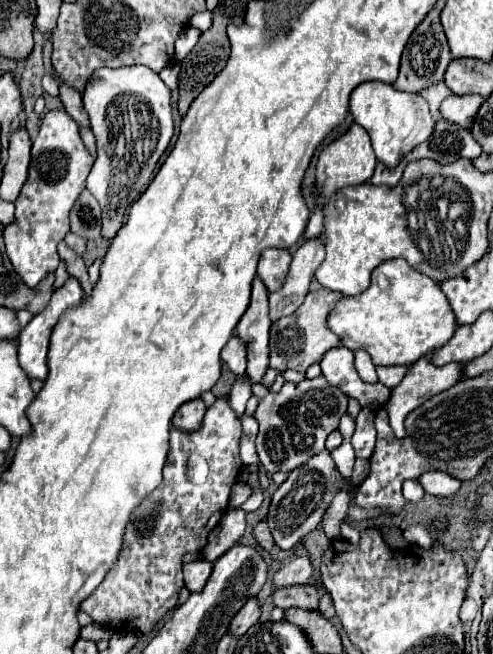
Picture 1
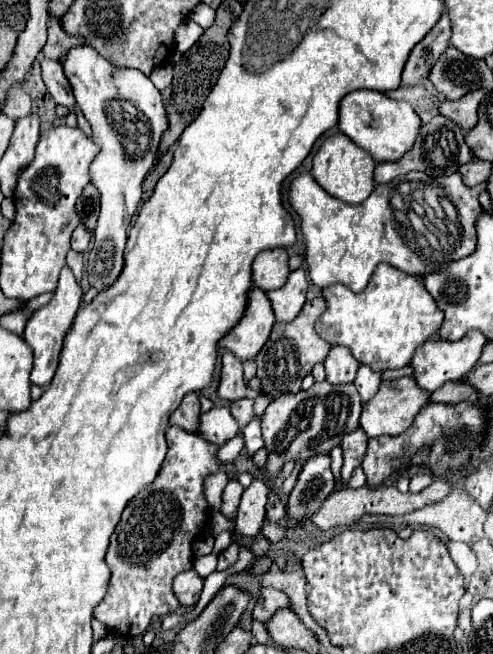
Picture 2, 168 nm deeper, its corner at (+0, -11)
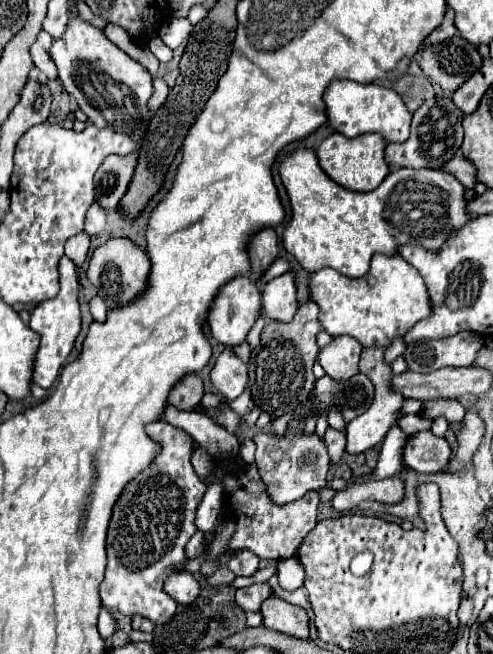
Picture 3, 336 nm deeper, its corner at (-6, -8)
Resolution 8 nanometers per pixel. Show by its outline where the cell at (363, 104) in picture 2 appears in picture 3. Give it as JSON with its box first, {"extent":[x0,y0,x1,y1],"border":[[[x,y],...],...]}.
{"extent":[326,81,412,143],"border":[[[332,81],[326,89],[326,117],[330,125],[344,137],[356,137],[364,133],[380,133],[388,143],[404,143],[410,135],[412,113],[402,103],[400,95],[388,87],[362,85],[356,81]]]}

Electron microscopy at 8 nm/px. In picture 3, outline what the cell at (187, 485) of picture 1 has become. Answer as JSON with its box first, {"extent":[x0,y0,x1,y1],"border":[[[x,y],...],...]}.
{"extent":[100,421,206,625],"border":[[[154,421],[146,425],[146,435],[160,445],[160,451],[150,469],[138,473],[114,503],[106,535],[108,567],[100,585],[100,599],[106,609],[118,609],[128,617],[140,613],[156,625],[162,625],[176,611],[176,601],[162,591],[162,585],[164,579],[174,573],[174,563],[186,563],[184,547],[196,533],[194,515],[206,485],[188,461],[194,449],[188,433]]]}

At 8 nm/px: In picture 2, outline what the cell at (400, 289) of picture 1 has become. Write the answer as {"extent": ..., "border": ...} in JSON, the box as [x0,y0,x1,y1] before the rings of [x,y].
{"extent":[316,264,444,372],"border":[[[380,264],[376,272],[372,274],[366,290],[354,294],[342,284],[324,288],[324,298],[328,304],[328,310],[318,318],[316,322],[316,332],[320,338],[324,338],[332,346],[346,346],[354,354],[354,358],[360,364],[370,366],[374,372],[384,372],[384,370],[394,370],[410,364],[412,354],[416,348],[420,348],[426,340],[438,334],[440,324],[444,322],[444,312],[440,312],[436,300],[428,296],[428,290],[424,288],[424,282],[420,278],[414,278],[394,266]]]}

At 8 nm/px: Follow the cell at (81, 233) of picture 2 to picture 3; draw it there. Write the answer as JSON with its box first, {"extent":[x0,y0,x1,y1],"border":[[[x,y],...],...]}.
{"extent":[84,203,106,235],"border":[[[92,203],[84,219],[84,231],[88,235],[98,235],[104,229],[104,223],[106,223],[106,209],[102,209],[102,205],[98,203]]]}

